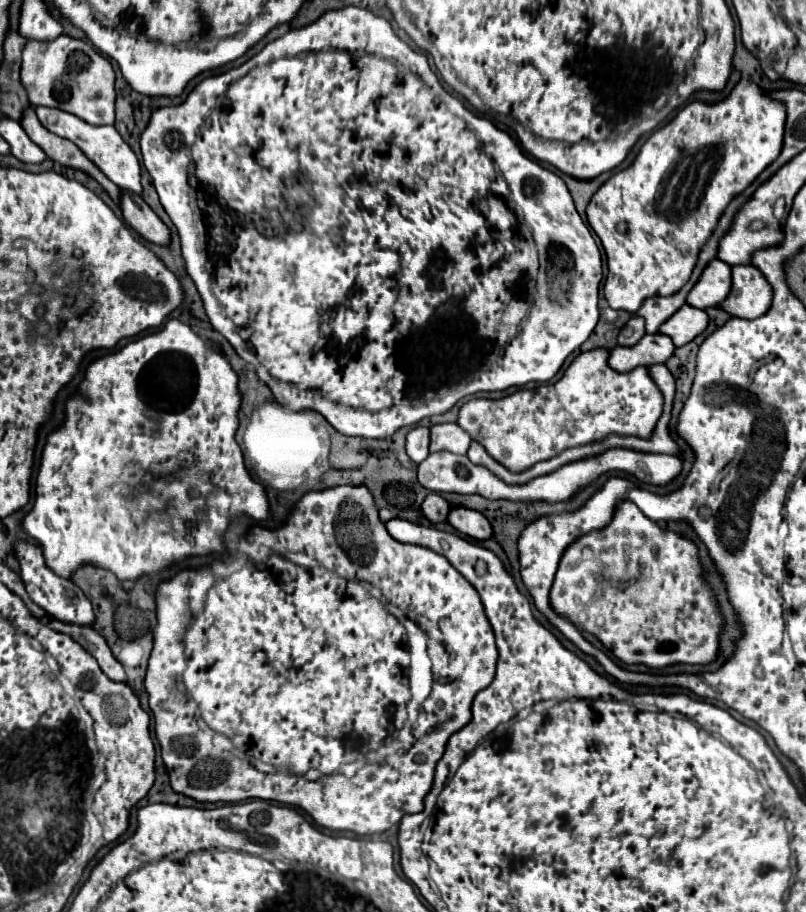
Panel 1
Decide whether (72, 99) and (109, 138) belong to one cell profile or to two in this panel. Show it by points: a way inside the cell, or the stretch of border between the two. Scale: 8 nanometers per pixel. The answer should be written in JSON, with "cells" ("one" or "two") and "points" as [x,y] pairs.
{"cells":"two","points":[[46,106],[69,112],[81,118],[84,122],[92,124],[92,126],[115,126]]}

